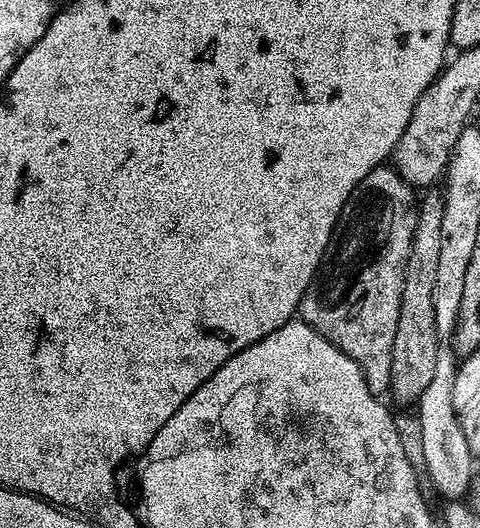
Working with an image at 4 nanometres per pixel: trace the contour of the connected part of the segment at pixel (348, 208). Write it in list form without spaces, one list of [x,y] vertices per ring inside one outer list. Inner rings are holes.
[[[389,166],[371,170],[371,174],[367,174],[359,186],[355,186],[343,210],[337,215],[337,225],[333,227],[325,248],[325,257],[307,286],[299,309],[300,319],[343,350],[343,354],[350,356],[363,370],[367,386],[378,394],[390,391],[391,350],[399,322],[405,267],[417,225],[417,204],[413,194],[414,189],[409,183]]]

